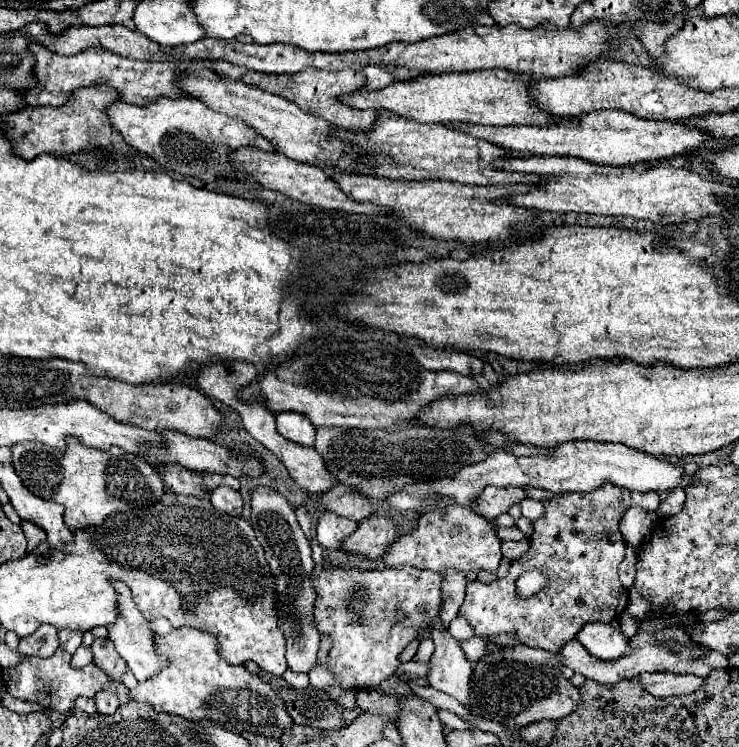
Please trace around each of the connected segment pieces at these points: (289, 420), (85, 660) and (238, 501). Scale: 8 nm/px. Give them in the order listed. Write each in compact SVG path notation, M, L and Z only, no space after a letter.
M278 413L276 415L278 421L278 433L294 443L300 445L314 445L314 427L310 423L310 419L306 415L300 413Z
M80 645L80 647L78 647L78 651L72 655L70 665L72 665L74 669L82 669L82 667L84 667L84 665L88 665L88 663L92 663L92 651L90 651L90 647Z
M216 487L210 493L210 503L214 505L214 509L228 513L228 515L240 515L242 513L242 497L236 489L230 487Z

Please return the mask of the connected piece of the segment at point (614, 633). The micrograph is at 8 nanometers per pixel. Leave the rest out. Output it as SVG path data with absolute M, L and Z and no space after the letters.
M588 623L582 627L582 631L576 637L590 655L612 661L618 657L624 657L630 651L630 641L620 631L620 627L606 625L606 623Z

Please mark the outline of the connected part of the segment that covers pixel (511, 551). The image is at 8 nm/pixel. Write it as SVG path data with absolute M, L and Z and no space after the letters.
M528 539L526 541L502 541L502 557L506 557L508 561L516 561L518 557L522 557L522 553L526 553L528 549Z

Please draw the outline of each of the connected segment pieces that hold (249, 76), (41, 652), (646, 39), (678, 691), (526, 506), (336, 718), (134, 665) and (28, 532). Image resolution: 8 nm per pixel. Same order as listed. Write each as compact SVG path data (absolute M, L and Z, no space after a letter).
M214 61L214 73L220 73L222 77L230 77L230 79L236 79L236 81L244 81L244 83L250 83L262 91L268 91L268 93L276 93L276 95L282 95L294 103L298 103L300 109L306 109L306 113L312 113L312 115L318 115L326 121L330 121L332 125L336 125L338 129L346 129L346 131L362 131L362 133L368 133L370 131L370 125L374 127L374 123L378 121L378 115L380 111L376 109L366 109L366 111L360 111L360 109L354 109L346 103L342 103L340 97L348 95L348 93L356 93L360 89L364 89L366 85L366 75L360 71L360 69L342 69L342 71L320 71L320 69L314 69L314 67L308 67L300 73L284 73L284 75L276 75L276 73L260 73L260 71L252 71L252 69L246 69L246 67L238 67L238 65L230 65L226 61Z
M52 625L38 627L30 637L22 637L18 649L26 655L38 655L38 657L50 657L58 649L58 629Z
M684 15L676 17L672 23L666 25L658 25L652 21L636 21L634 25L634 33L636 37L640 37L648 53L656 59L666 59L666 39L684 25Z
M640 673L638 681L644 691L654 697L672 697L686 695L704 685L702 677L696 675L674 675L674 673Z
M524 499L524 501L520 503L520 507L522 507L522 515L528 517L530 521L536 521L536 519L542 517L542 513L546 511L546 509L544 509L544 503L542 503L542 501L536 501L536 499Z
M326 691L300 695L296 701L288 703L288 713L298 725L308 725L314 729L342 729L344 709Z
M116 581L114 589L120 595L120 613L116 623L108 625L108 639L116 645L116 651L124 657L124 661L128 663L128 669L134 673L134 677L138 681L148 681L150 677L154 677L154 673L158 673L158 669L166 667L166 659L162 653L158 653L158 649L154 649L154 633L150 633L150 621L140 613L138 605L134 605L132 601L132 593L126 587L126 583Z
M22 521L22 529L24 529L24 535L26 535L26 541L28 541L28 549L30 551L36 545L40 545L42 541L46 541L46 533L38 525L34 525L30 521Z

